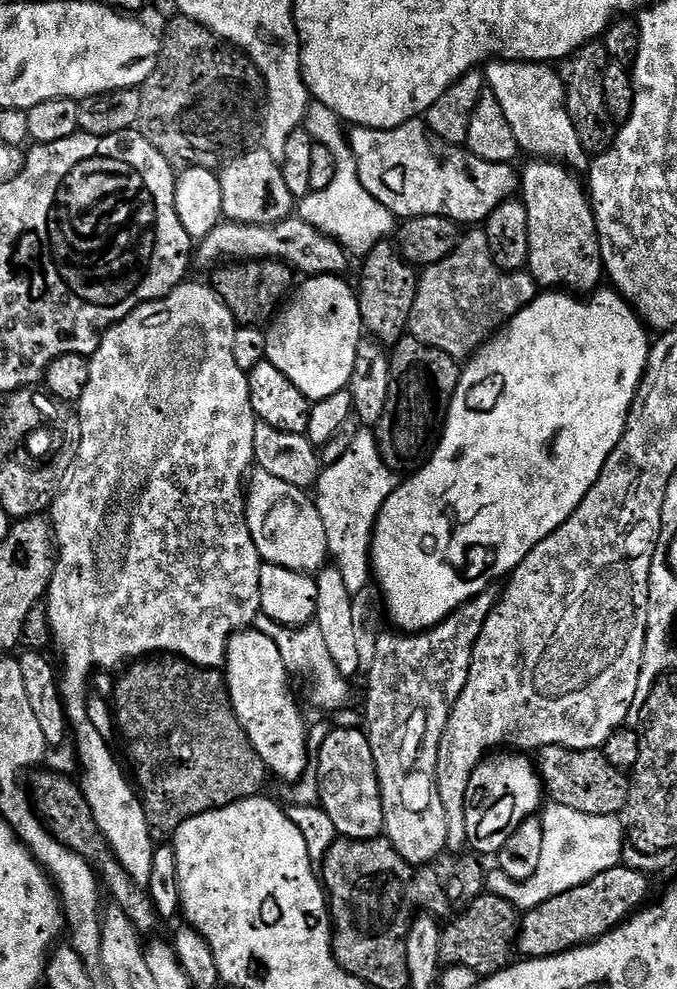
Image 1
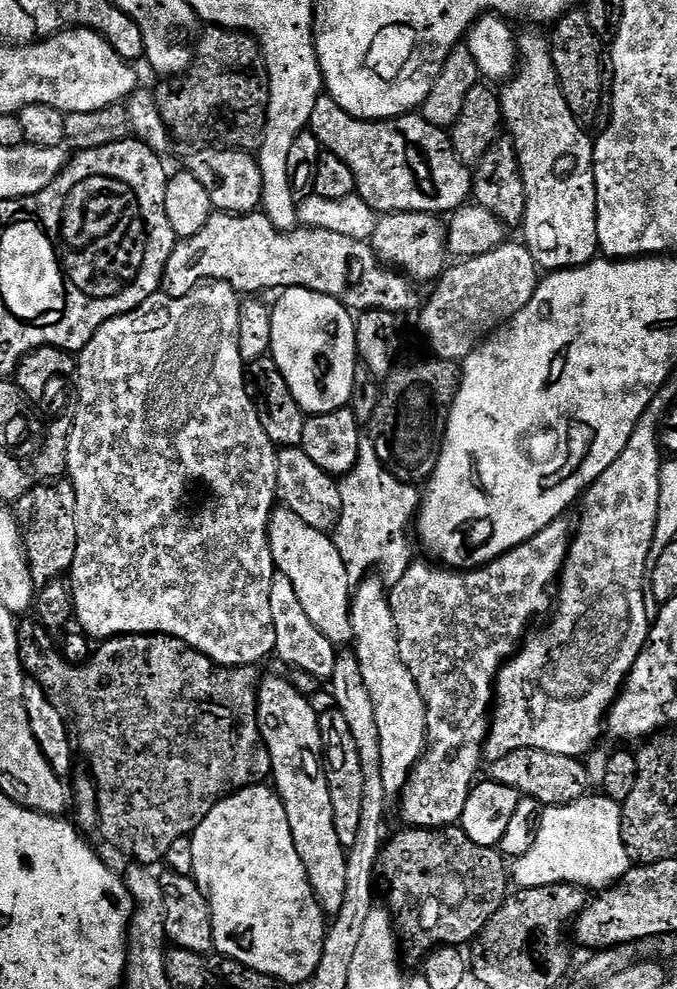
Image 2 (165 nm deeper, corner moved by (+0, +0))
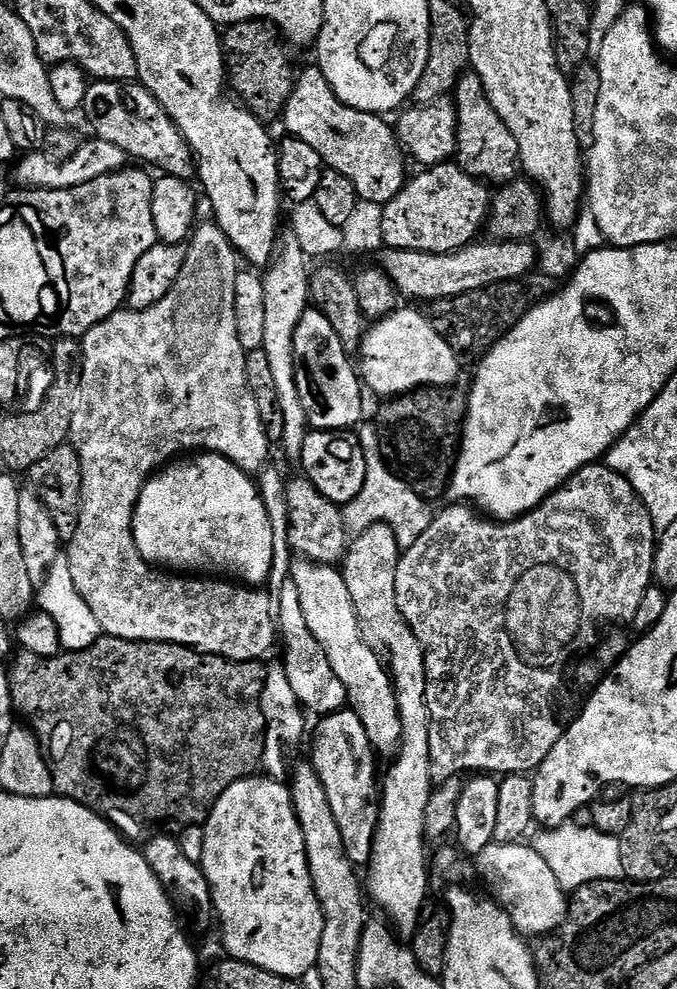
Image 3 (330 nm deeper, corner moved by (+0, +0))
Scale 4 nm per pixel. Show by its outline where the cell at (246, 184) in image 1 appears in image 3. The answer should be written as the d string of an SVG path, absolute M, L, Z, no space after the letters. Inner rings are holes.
M101 80L99 82L89 83L88 89L86 90L86 98L84 99L82 105L82 113L84 112L84 116L88 119L88 124L93 128L95 135L99 137L99 139L105 140L106 142L114 142L114 146L122 146L124 152L128 153L129 157L136 158L138 156L140 159L145 160L148 164L157 164L161 169L159 170L161 173L177 176L179 180L191 181L194 176L194 155L192 152L192 148L188 144L186 138L181 134L178 130L178 126L173 122L172 119L166 114L166 110L162 110L162 106L151 96L150 93L144 89L143 84L139 82L117 82L115 80Z

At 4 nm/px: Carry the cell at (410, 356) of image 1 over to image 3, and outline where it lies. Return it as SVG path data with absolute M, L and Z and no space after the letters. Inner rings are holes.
M460 386L418 388L403 396L391 397L376 416L380 431L383 463L405 484L429 502L447 493L458 455L458 437L468 416L468 392Z

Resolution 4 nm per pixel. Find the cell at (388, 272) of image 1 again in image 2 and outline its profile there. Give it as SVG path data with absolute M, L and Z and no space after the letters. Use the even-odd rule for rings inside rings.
M389 212L381 215L370 241L376 257L403 272L409 280L424 286L427 280L436 282L446 269L446 224L439 215L430 212Z

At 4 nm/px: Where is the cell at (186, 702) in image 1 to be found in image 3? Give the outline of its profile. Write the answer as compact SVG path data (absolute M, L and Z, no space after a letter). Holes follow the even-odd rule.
M101 635L86 650L64 650L52 657L39 657L38 654L20 650L15 653L15 658L8 674L12 706L19 715L21 712L28 716L27 723L32 732L38 734L44 748L48 747L46 756L50 761L55 791L63 799L78 802L103 816L121 837L129 841L147 842L154 836L180 834L183 828L203 825L218 798L222 798L234 782L246 780L261 771L265 733L262 698L268 670L260 660L227 660L224 656L209 656L184 644L159 644L153 640L127 640L106 635Z

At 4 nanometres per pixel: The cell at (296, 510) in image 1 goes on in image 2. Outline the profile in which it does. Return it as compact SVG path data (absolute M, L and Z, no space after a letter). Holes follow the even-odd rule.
M277 507L268 519L268 545L272 555L275 571L282 573L293 584L294 594L302 602L302 609L322 634L336 646L345 643L348 625L352 623L350 611L350 581L346 574L346 566L342 562L342 554L338 554L336 541L329 533L314 530L314 526L306 526L298 514L289 508Z

